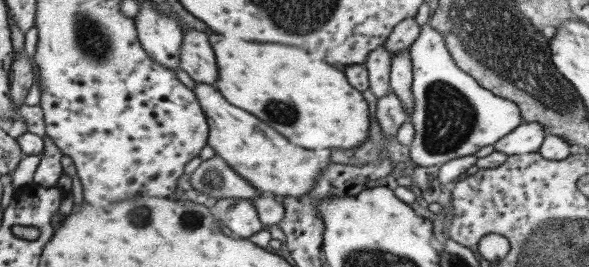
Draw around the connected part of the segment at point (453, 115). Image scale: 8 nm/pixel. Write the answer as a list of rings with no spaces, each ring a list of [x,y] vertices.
[[[427,22],[420,26],[419,34],[414,43],[410,44],[408,52],[412,65],[411,94],[414,99],[412,114],[408,119],[414,129],[412,142],[408,146],[412,163],[420,167],[439,166],[450,159],[472,155],[480,147],[496,143],[522,122],[520,110],[514,102],[492,94],[480,87],[474,78],[460,71],[450,58],[442,36]]]

